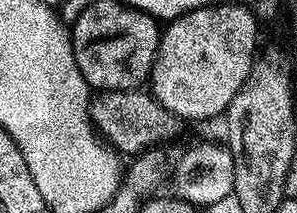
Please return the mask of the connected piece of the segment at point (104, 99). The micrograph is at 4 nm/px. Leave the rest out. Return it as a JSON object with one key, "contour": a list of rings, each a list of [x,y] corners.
{"contour":[[[142,89],[103,91],[95,94],[90,105],[90,117],[97,132],[110,141],[111,148],[119,147],[120,150],[132,151],[131,153],[161,148],[161,143],[172,142],[184,127],[183,120],[164,109],[164,105],[160,105],[153,94]]]}

